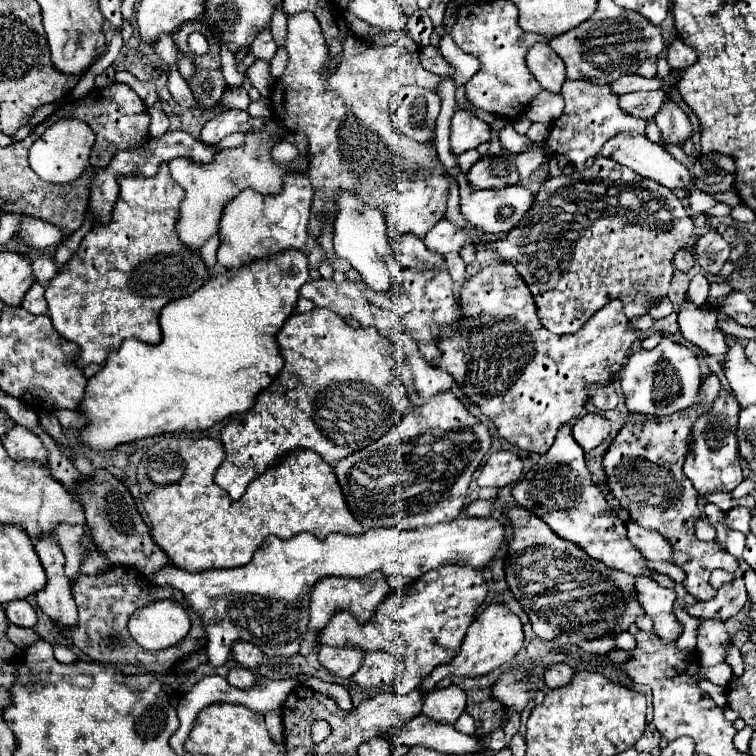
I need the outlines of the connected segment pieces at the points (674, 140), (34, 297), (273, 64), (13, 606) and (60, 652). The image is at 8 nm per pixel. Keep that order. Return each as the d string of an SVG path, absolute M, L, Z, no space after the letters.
M673 98L665 100L665 108L661 108L661 112L657 112L655 122L661 128L665 142L669 142L669 144L679 144L679 142L691 138L689 118L679 108L679 104L673 102Z
M35 282L35 284L27 290L21 306L23 306L27 312L31 312L31 314L45 314L45 312L47 312L45 286L41 286L39 282Z
M284 48L277 49L273 59L270 62L270 73L272 78L276 81L283 74L288 63L288 54Z
M27 600L9 602L5 608L5 614L11 624L21 626L21 628L35 628L35 624L37 624L37 612L33 610L33 606Z
M55 644L55 658L61 664L73 664L73 662L77 662L77 656L67 646L61 646L61 644Z

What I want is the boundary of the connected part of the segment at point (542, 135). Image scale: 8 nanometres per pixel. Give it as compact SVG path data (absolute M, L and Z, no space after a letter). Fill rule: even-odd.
M535 122L531 124L527 132L527 136L534 143L544 142L547 139L549 132L549 125L540 122Z

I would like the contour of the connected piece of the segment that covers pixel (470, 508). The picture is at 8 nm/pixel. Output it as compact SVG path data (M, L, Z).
M475 500L471 504L467 504L465 508L465 516L473 516L473 518L485 518L491 510L495 500Z

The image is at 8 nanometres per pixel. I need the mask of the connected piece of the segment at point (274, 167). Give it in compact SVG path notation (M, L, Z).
M269 118L265 122L265 128L259 128L257 132L247 132L245 142L237 148L221 150L209 164L197 164L193 160L171 160L169 170L173 180L185 190L185 200L181 202L181 214L177 222L177 234L181 236L181 242L187 244L193 252L197 252L217 230L219 220L225 204L233 200L239 192L245 188L253 188L261 194L277 194L283 188L283 178L297 170L297 160L291 160L287 166L275 164L271 150L277 144L275 140L281 138L287 132L287 128L277 120Z

